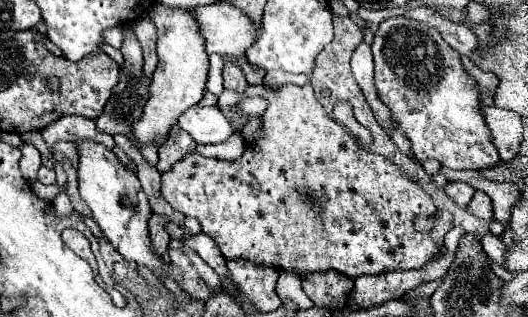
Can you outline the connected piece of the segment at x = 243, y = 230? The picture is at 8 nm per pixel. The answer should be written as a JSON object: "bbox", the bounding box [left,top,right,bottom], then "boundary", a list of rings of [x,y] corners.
{"bbox":[162,84,436,278],"boundary":[[[284,84],[274,90],[274,96],[270,96],[268,102],[270,104],[262,116],[264,138],[256,140],[256,142],[246,142],[246,152],[242,154],[242,158],[238,158],[236,162],[230,162],[230,160],[206,158],[206,156],[192,152],[188,156],[184,156],[182,160],[178,160],[168,172],[162,174],[162,196],[172,204],[172,208],[182,212],[184,216],[198,218],[202,224],[202,232],[208,234],[216,242],[216,246],[220,248],[220,252],[228,260],[246,258],[246,260],[258,262],[262,266],[294,270],[298,274],[336,270],[336,272],[342,272],[350,278],[358,278],[364,274],[382,274],[382,272],[390,272],[390,270],[418,270],[418,268],[422,268],[436,252],[436,246],[428,234],[422,234],[414,228],[414,218],[436,214],[436,206],[434,206],[434,200],[430,198],[430,194],[426,194],[414,180],[410,180],[410,176],[400,166],[396,166],[392,160],[360,148],[356,144],[356,140],[326,114],[322,104],[316,100],[310,84],[304,84],[304,86]]]}

